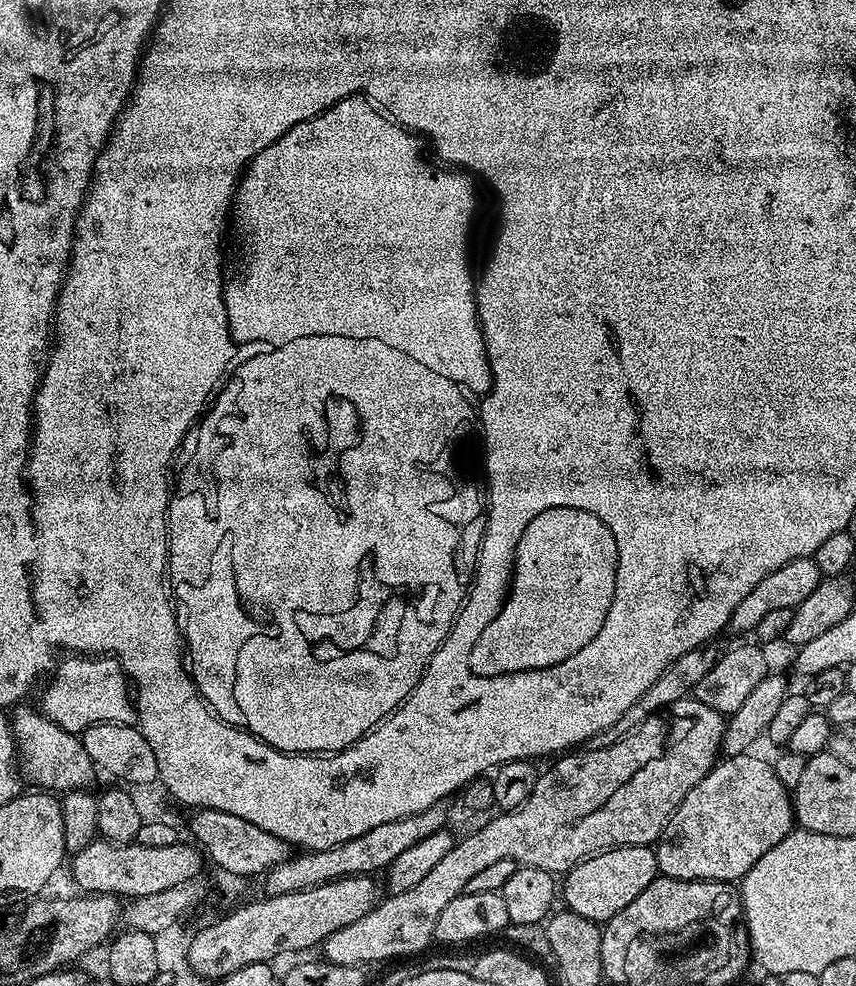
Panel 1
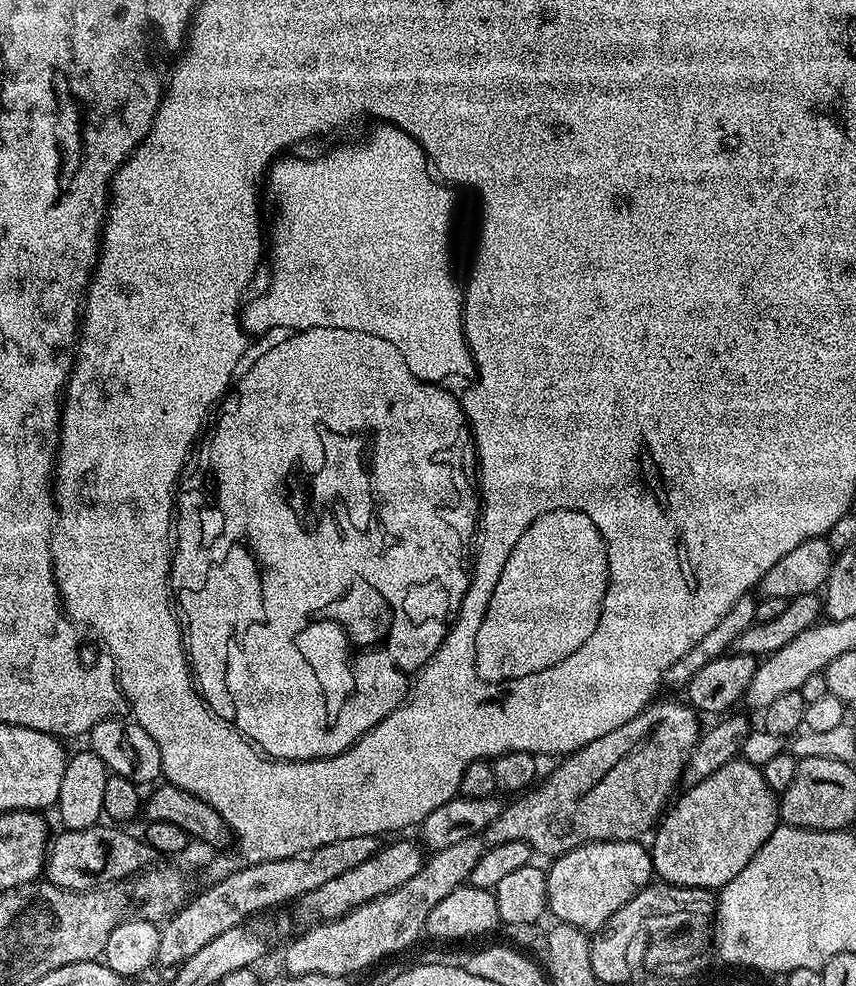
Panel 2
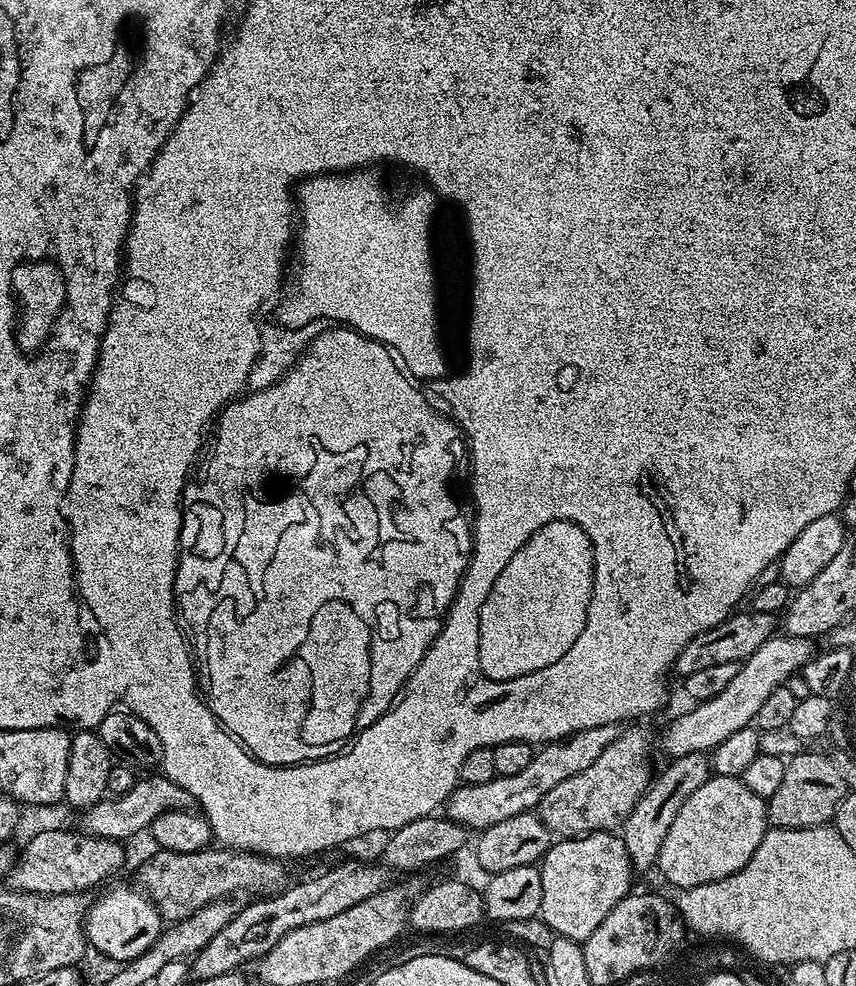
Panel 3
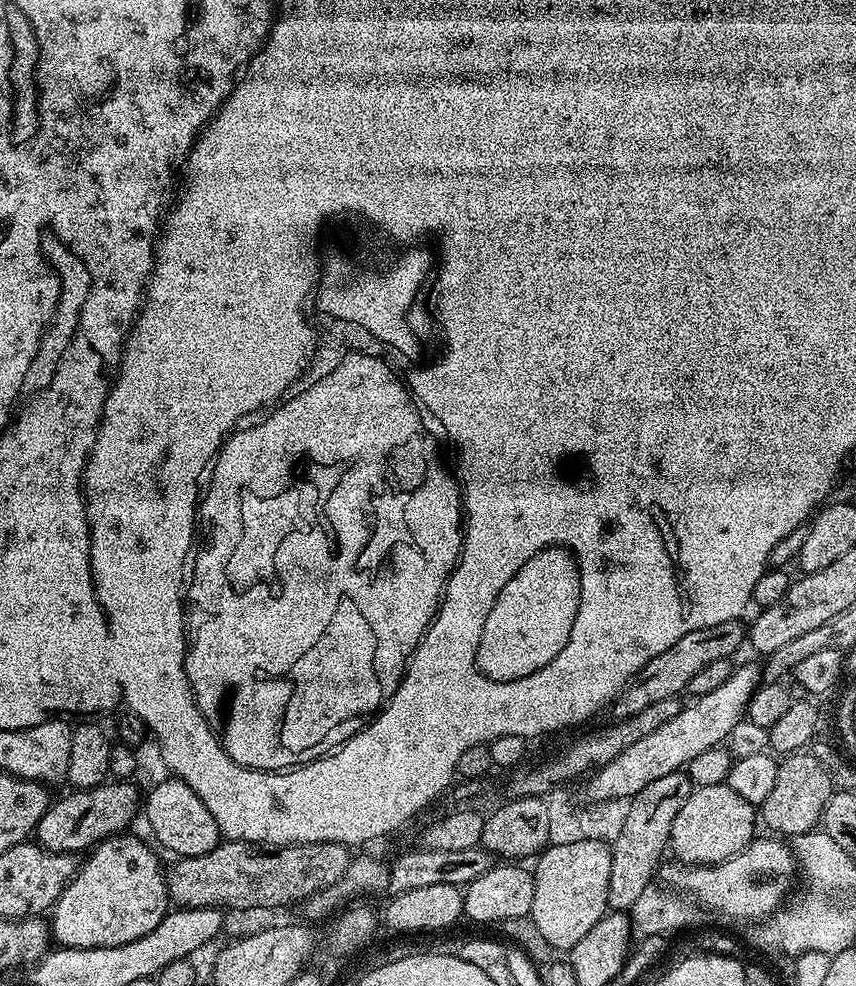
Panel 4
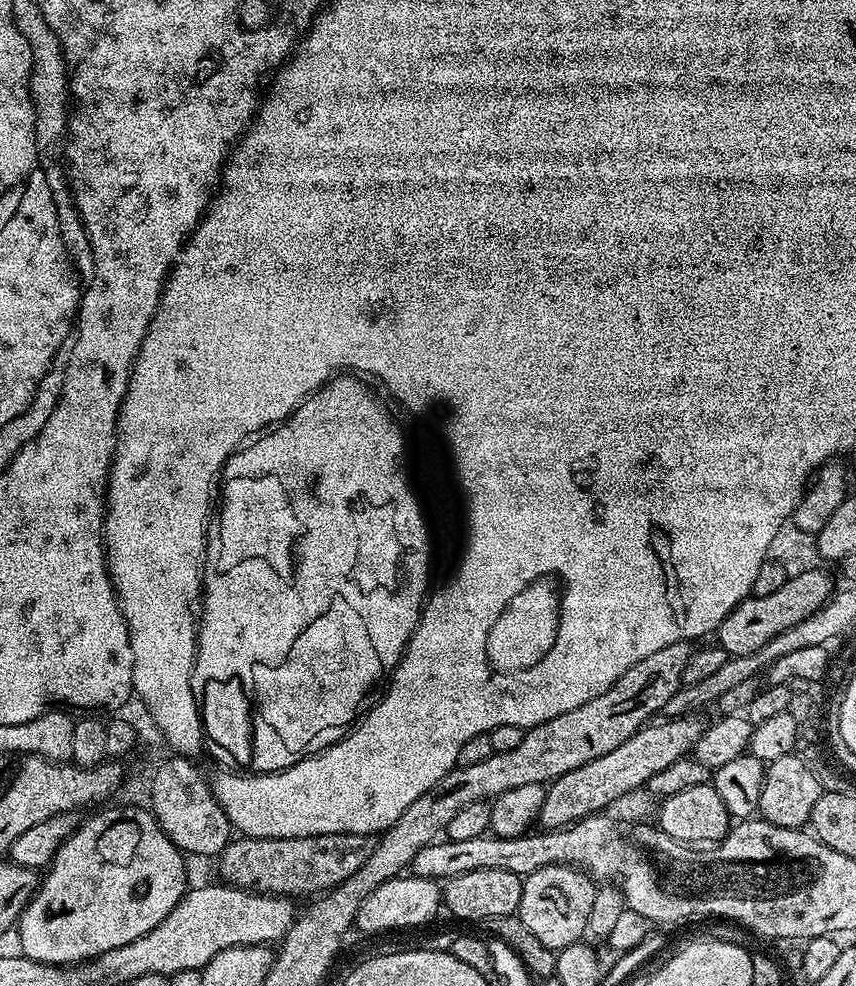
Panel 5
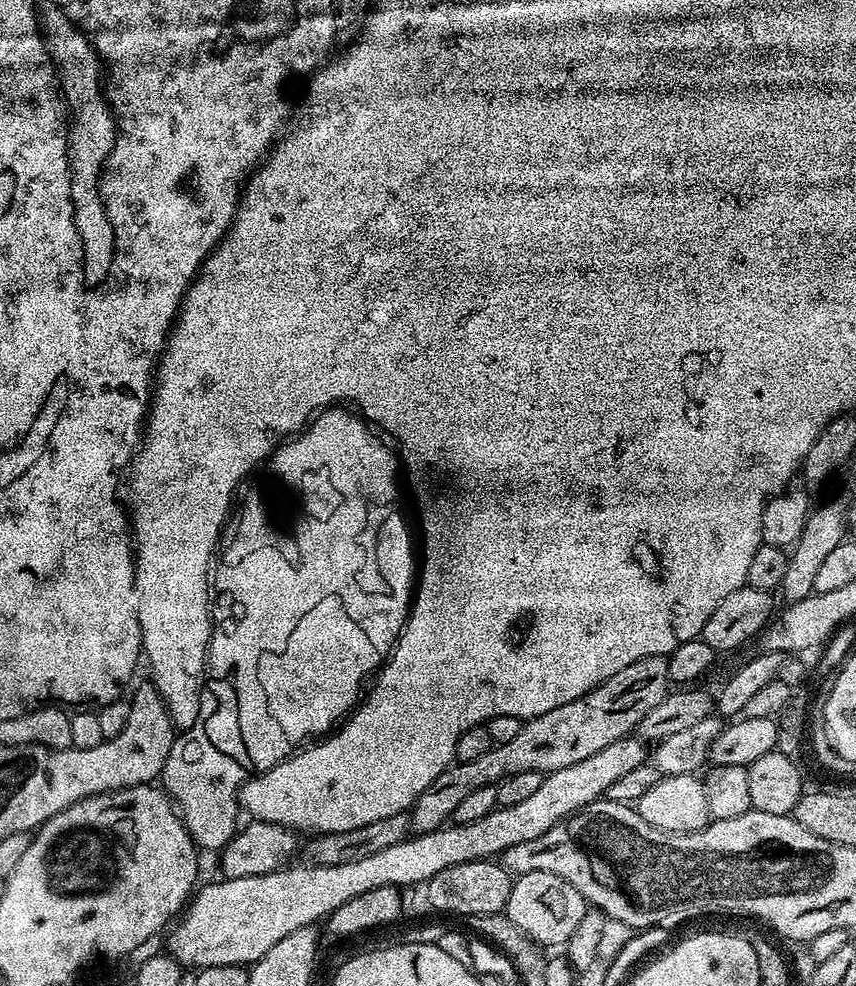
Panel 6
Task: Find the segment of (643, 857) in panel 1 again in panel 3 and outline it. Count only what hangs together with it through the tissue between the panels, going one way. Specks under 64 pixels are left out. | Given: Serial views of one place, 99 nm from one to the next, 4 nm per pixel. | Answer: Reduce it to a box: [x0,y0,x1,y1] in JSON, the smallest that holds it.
[538,831,634,942]

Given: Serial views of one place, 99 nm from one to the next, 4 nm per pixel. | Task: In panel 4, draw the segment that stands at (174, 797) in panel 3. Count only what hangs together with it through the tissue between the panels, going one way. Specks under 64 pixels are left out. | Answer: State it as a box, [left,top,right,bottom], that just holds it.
[35,782,142,854]

